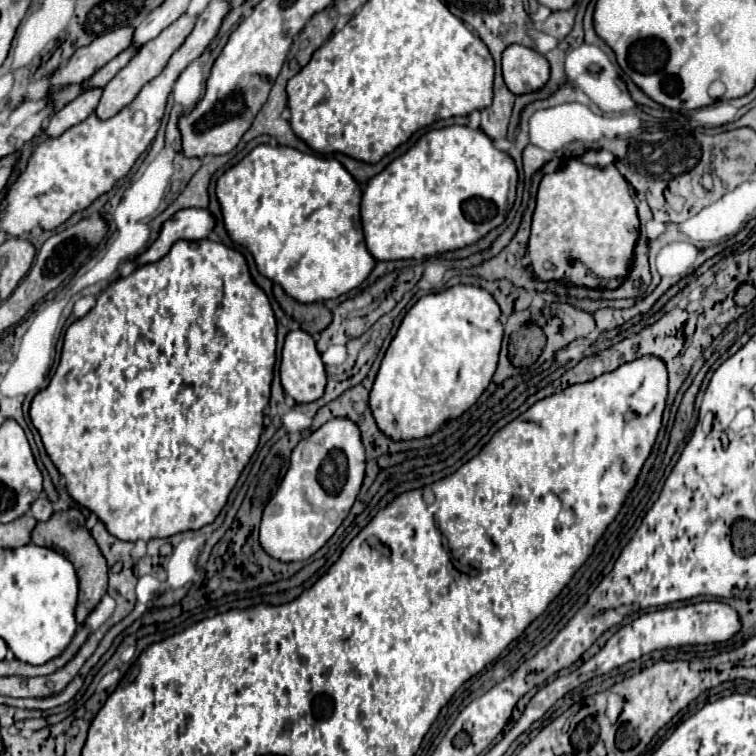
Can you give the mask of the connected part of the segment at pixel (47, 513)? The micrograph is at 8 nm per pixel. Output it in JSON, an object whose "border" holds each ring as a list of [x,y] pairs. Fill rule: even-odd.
{"border":[[[39,495],[39,499],[35,499],[31,503],[31,515],[37,519],[37,521],[47,521],[51,517],[53,509],[51,509],[51,501],[47,499],[47,495]]]}

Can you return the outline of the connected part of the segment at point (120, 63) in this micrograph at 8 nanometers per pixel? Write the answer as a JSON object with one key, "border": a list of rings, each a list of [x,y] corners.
{"border":[[[131,45],[131,47],[127,47],[125,51],[121,51],[115,59],[111,59],[105,67],[101,67],[101,69],[85,83],[85,89],[89,89],[89,87],[105,87],[105,85],[135,57],[135,53],[137,53],[139,49],[141,49],[139,45]]]}

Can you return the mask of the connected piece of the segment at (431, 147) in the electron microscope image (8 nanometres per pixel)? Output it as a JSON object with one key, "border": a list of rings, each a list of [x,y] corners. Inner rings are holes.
{"border":[[[451,125],[421,135],[401,157],[367,181],[361,195],[361,225],[375,261],[425,259],[461,249],[497,227],[517,191],[513,159],[495,149],[481,129]]]}

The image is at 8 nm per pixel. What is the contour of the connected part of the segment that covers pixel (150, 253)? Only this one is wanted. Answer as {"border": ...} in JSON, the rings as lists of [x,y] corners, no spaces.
{"border":[[[181,209],[161,225],[157,239],[135,261],[137,265],[159,261],[169,253],[175,241],[205,239],[211,233],[213,225],[215,225],[215,219],[207,209]]]}

